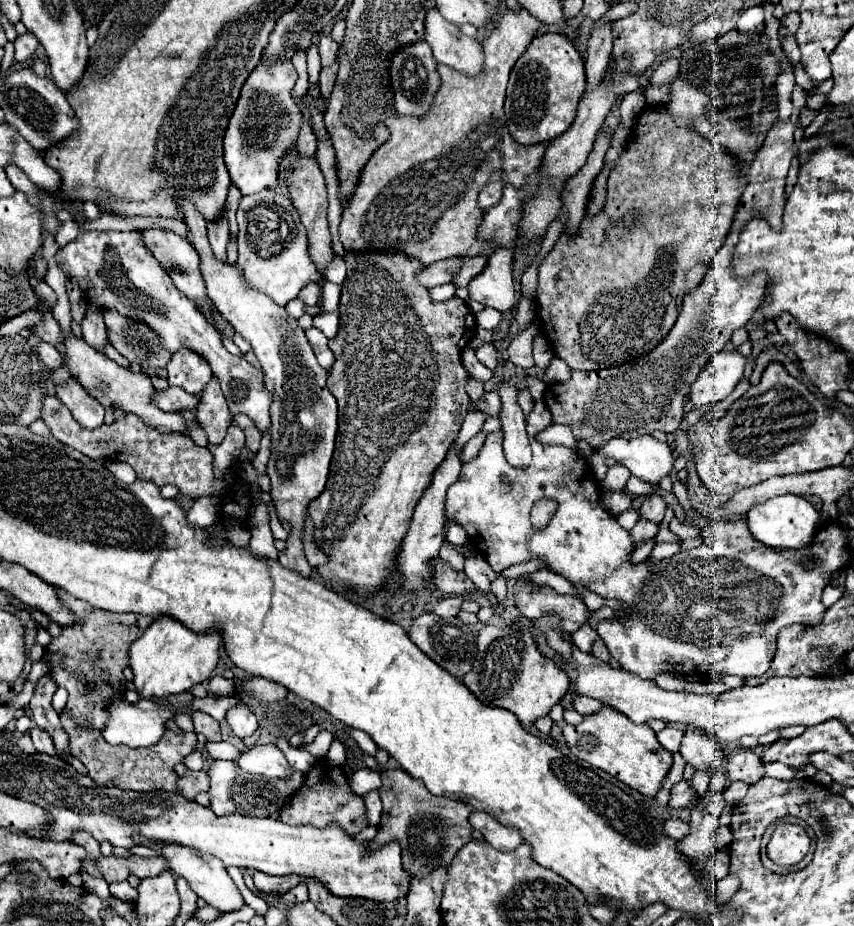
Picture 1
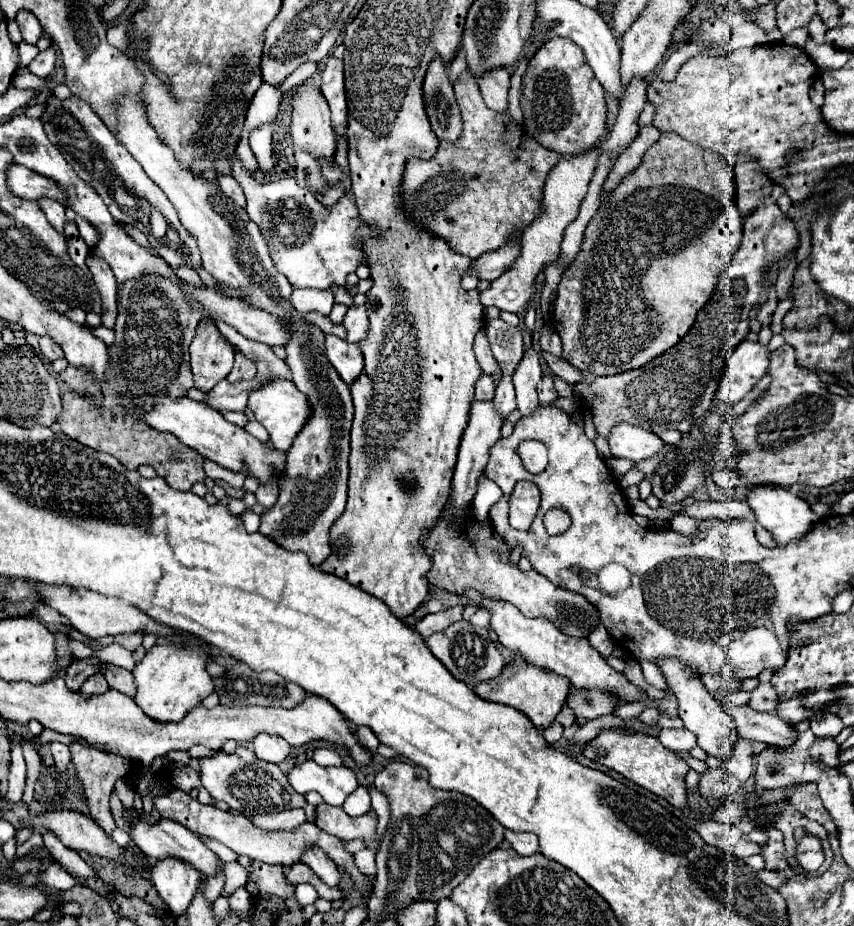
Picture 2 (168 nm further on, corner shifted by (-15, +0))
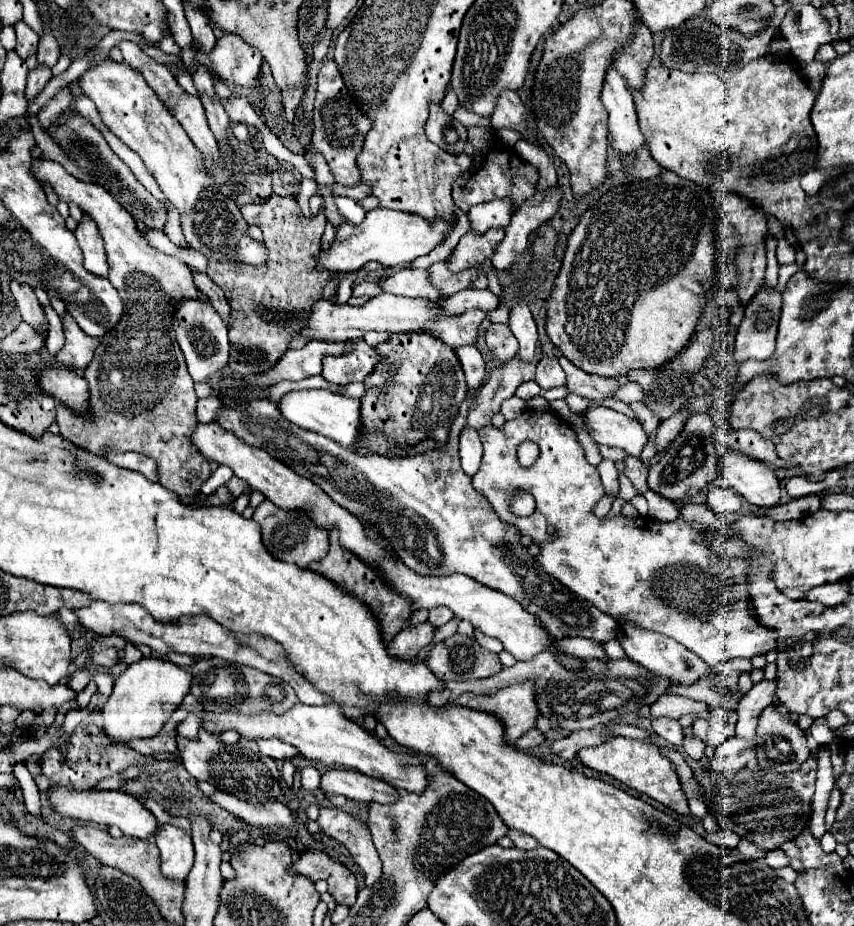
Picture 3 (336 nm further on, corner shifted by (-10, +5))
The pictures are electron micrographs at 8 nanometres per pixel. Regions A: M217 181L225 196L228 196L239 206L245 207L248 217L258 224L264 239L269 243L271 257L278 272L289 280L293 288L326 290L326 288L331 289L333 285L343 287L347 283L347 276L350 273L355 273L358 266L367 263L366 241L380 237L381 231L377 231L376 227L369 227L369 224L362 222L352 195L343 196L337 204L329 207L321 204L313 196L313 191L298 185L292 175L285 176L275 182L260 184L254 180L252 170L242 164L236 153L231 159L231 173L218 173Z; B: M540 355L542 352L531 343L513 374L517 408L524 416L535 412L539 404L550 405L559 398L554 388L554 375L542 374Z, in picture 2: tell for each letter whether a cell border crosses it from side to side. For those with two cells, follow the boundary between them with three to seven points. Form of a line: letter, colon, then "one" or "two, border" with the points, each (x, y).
A: two, border (230, 174), (242, 189), (246, 200), (245, 206)
B: two, border (542, 374), (536, 385), (536, 392), (540, 403)

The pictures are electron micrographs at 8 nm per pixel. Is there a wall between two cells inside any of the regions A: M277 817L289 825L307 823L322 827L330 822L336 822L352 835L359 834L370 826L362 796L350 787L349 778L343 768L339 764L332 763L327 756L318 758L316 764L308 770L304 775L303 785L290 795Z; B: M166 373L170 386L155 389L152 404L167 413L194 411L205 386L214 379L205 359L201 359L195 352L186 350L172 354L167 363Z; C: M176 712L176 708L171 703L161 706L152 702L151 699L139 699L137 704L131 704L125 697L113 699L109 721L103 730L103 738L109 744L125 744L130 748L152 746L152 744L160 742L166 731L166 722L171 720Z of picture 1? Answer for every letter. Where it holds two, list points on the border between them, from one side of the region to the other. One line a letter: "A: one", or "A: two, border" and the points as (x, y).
A: one
B: two, border (170, 385), (177, 385), (199, 397)
C: one

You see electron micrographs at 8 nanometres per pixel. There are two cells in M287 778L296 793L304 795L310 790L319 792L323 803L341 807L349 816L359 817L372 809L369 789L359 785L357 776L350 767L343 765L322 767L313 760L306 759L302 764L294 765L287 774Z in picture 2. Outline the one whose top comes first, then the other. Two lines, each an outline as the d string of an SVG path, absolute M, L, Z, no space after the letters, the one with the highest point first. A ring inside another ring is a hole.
M309 759L294 765L287 778L296 793L304 795L314 790L321 794L323 803L337 807L343 806L359 785L357 776L350 767L322 767Z
M358 785L358 789L352 792L351 796L345 800L345 804L341 806L346 814L353 817L359 817L366 814L372 809L371 796L369 789Z

